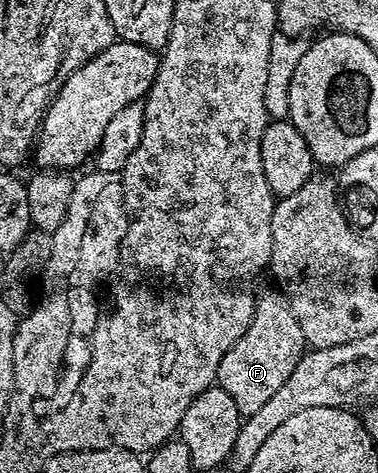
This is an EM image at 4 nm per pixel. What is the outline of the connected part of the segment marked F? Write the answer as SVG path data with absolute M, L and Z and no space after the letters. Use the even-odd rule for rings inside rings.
M272 292L256 298L247 331L239 335L235 347L231 347L231 351L223 355L223 363L219 363L216 384L235 399L235 407L239 407L242 418L255 415L255 411L283 387L287 375L295 371L295 363L299 363L301 354L307 349L299 319L295 319L295 311L291 311L291 303L287 303L280 292Z

